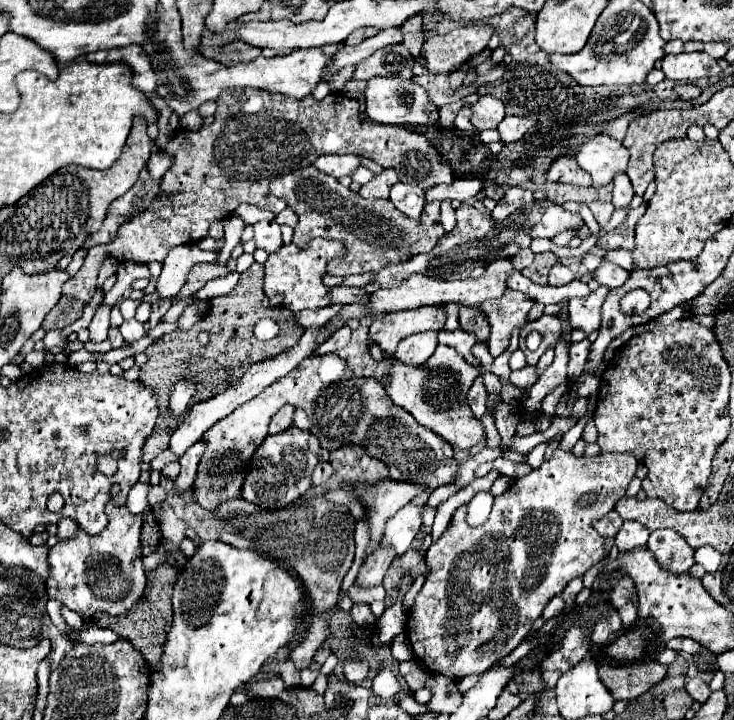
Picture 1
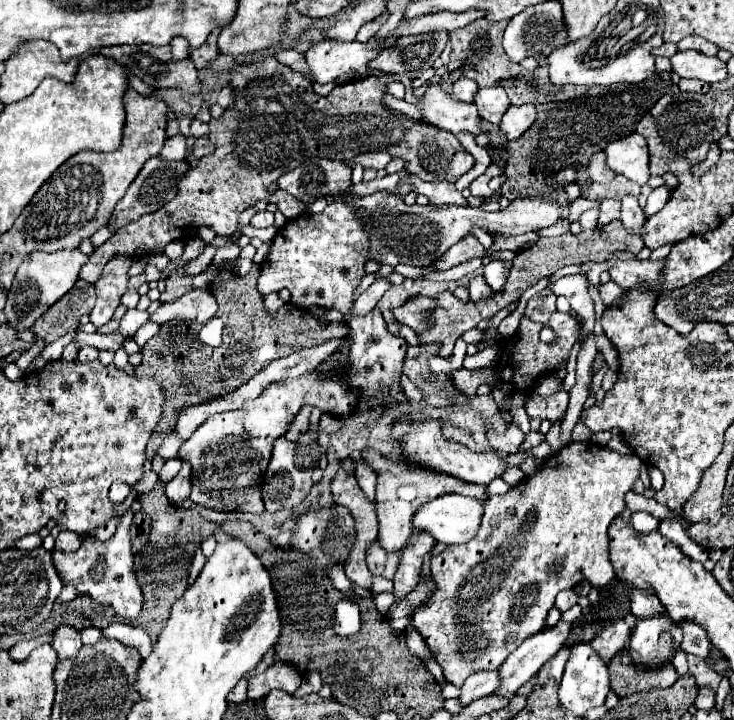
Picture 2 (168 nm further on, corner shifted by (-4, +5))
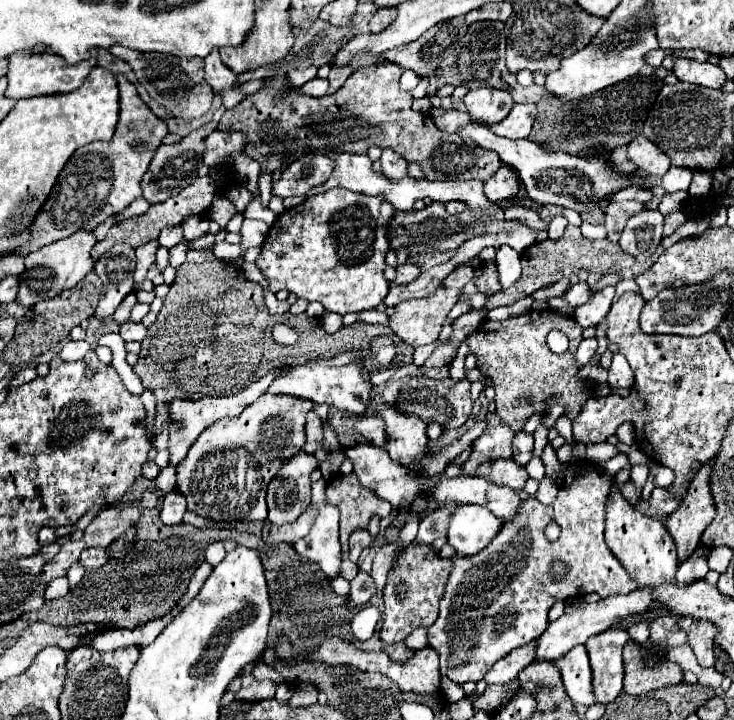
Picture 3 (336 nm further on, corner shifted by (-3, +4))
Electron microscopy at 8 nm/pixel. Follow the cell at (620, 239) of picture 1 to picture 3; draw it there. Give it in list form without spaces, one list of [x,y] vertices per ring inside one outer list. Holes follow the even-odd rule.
[[[569,225],[565,229],[565,235],[559,239],[559,241],[543,241],[543,243],[535,243],[531,245],[529,249],[523,251],[521,255],[521,265],[523,265],[523,275],[519,277],[519,281],[515,281],[515,285],[511,285],[509,289],[503,289],[495,295],[489,297],[487,305],[485,305],[485,311],[489,309],[495,309],[495,307],[501,307],[501,305],[511,305],[515,303],[517,299],[521,297],[527,297],[531,295],[533,291],[549,285],[549,283],[557,283],[559,279],[563,277],[571,277],[571,275],[577,275],[581,269],[589,271],[589,273],[595,273],[595,275],[607,275],[607,273],[619,273],[623,269],[629,269],[633,267],[635,259],[631,255],[625,255],[621,251],[621,247],[617,243],[611,243],[607,239],[601,239],[601,241],[589,241],[581,235],[579,227],[573,227]]]

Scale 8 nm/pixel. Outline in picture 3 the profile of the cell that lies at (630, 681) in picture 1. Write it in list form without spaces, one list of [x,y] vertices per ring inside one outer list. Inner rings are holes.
[[[633,639],[623,649],[625,659],[625,679],[623,691],[629,695],[641,695],[665,685],[677,685],[683,681],[683,671],[677,663],[659,659],[649,661],[649,655]]]

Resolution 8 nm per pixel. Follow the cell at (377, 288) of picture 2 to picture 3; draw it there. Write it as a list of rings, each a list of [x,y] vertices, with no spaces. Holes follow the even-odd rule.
[[[407,261],[407,263],[403,263],[403,265],[397,267],[397,277],[395,277],[395,281],[397,281],[397,283],[407,283],[407,281],[419,277],[419,275],[421,275],[419,265],[417,265],[415,261]]]

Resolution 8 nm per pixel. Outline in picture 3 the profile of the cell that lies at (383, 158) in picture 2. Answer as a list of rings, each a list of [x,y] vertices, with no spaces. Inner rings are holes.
[[[383,149],[381,165],[383,165],[383,173],[387,179],[399,181],[399,179],[409,175],[407,173],[407,161],[401,155],[397,155],[393,149]]]

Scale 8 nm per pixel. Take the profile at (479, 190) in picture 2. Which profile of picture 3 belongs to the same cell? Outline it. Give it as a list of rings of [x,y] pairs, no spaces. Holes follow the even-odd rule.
[[[503,165],[497,175],[493,175],[493,179],[489,179],[485,183],[485,195],[491,199],[491,201],[503,201],[503,199],[513,199],[519,191],[519,177],[517,173]]]

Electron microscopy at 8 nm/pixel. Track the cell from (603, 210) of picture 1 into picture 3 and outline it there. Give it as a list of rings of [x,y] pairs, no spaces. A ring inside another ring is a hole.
[[[611,201],[605,209],[605,227],[607,227],[607,239],[617,243],[621,237],[621,231],[625,229],[625,223],[629,217],[641,213],[645,209],[643,203],[637,201]]]

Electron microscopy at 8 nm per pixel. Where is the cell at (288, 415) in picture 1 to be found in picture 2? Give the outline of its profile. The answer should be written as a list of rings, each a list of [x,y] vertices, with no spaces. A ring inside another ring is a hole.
[[[302,406],[302,410],[294,416],[294,420],[292,420],[292,424],[290,424],[290,428],[288,428],[288,432],[284,434],[288,440],[296,440],[302,432],[306,432],[308,430],[308,418],[310,418],[310,412],[312,412],[312,408],[310,406]]]

